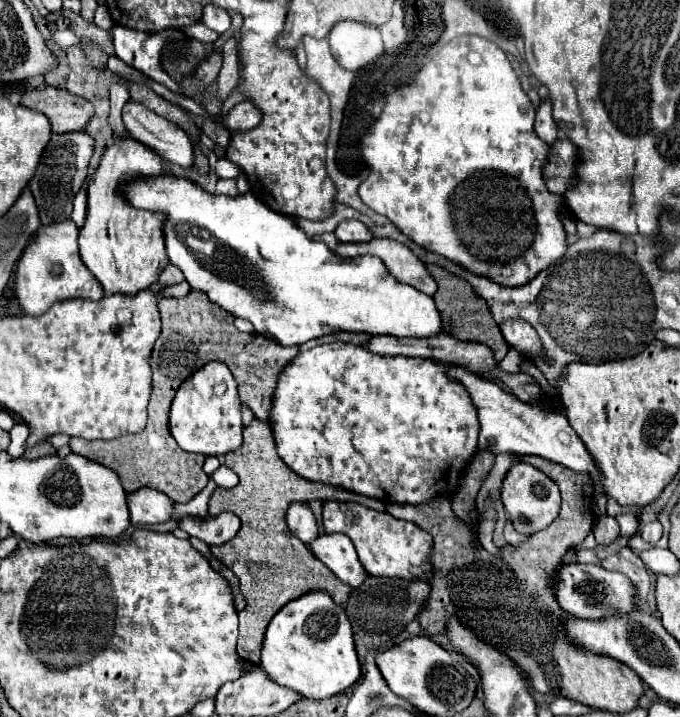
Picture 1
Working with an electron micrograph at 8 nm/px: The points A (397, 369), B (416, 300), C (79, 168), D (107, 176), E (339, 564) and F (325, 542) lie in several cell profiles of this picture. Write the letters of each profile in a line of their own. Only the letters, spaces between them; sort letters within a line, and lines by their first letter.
A
B
C
D
E F

